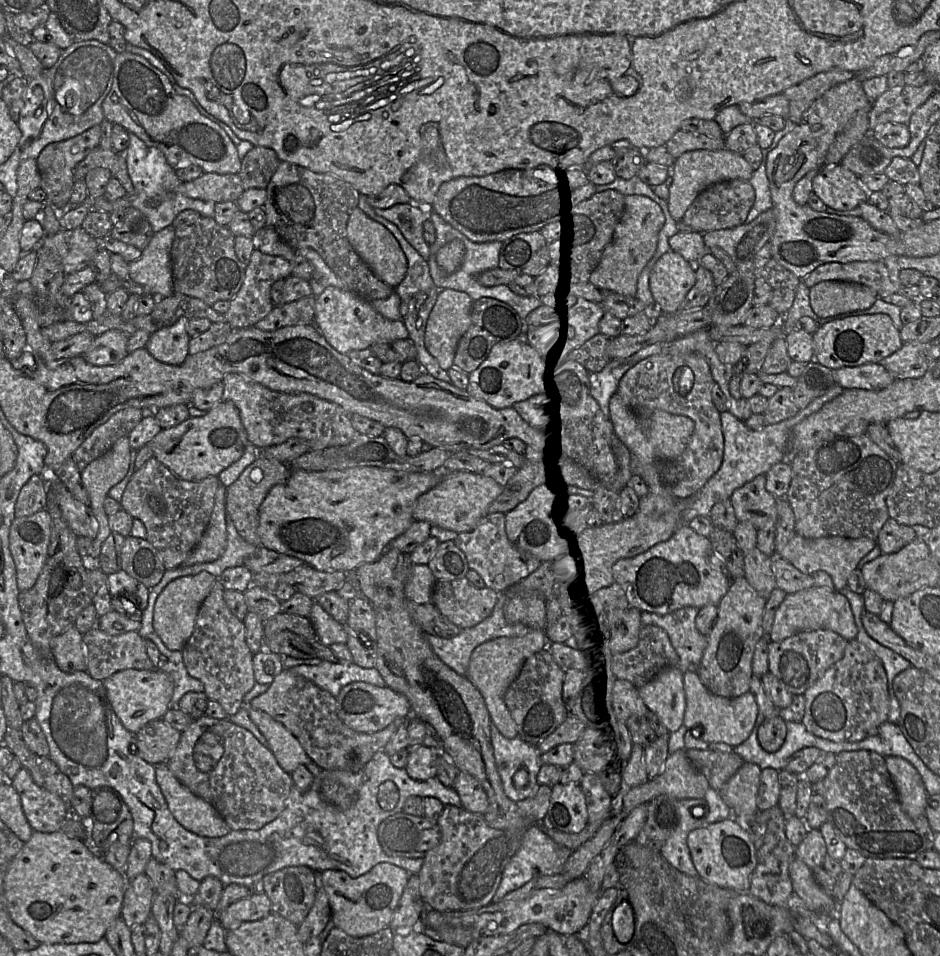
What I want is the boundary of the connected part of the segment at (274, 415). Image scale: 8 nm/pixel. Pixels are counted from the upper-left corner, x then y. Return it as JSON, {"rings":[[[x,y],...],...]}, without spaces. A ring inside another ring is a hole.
{"rings":[[[238,373],[227,374],[222,383],[224,386],[223,400],[233,402],[237,407],[248,441],[258,449],[278,445],[291,438],[300,438],[309,443],[311,450],[321,450],[328,447],[346,445],[359,434],[351,424],[350,414],[345,412],[339,405],[315,395],[273,391]],[[307,402],[313,405],[311,413],[307,413],[302,409],[302,404]]]}

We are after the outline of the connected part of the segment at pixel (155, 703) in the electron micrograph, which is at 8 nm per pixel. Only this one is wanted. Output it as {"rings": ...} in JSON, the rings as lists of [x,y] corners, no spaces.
{"rings":[[[159,668],[154,670],[126,669],[116,672],[102,682],[112,709],[123,726],[133,734],[136,734],[148,722],[162,719],[171,707],[174,682]]]}

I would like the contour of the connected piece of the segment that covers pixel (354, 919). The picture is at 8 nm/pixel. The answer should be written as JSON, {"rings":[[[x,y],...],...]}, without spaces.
{"rings":[[[387,862],[375,865],[357,878],[342,870],[322,871],[320,879],[328,896],[334,926],[356,938],[372,935],[389,926],[409,875],[405,869]]]}

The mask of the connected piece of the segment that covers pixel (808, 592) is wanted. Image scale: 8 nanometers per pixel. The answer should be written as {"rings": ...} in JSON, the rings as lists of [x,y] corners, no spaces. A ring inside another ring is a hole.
{"rings":[[[814,586],[793,594],[787,594],[775,614],[769,640],[771,642],[781,642],[798,632],[817,629],[831,630],[847,641],[856,639],[858,628],[850,603],[839,591]]]}

